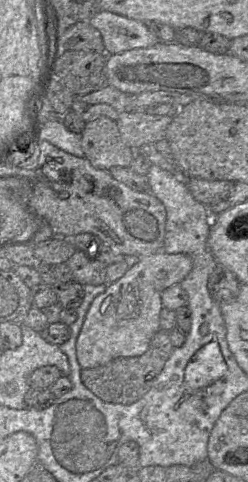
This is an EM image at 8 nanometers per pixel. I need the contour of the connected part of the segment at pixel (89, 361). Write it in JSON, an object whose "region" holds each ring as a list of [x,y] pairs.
{"region":[[[164,251],[140,258],[117,281],[108,283],[106,290],[96,296],[86,314],[83,326],[76,342],[76,356],[82,369],[106,365],[117,358],[138,357],[144,354],[153,336],[160,330],[160,311],[162,310],[162,292],[180,284],[190,273],[192,260],[185,254],[169,254]]]}

